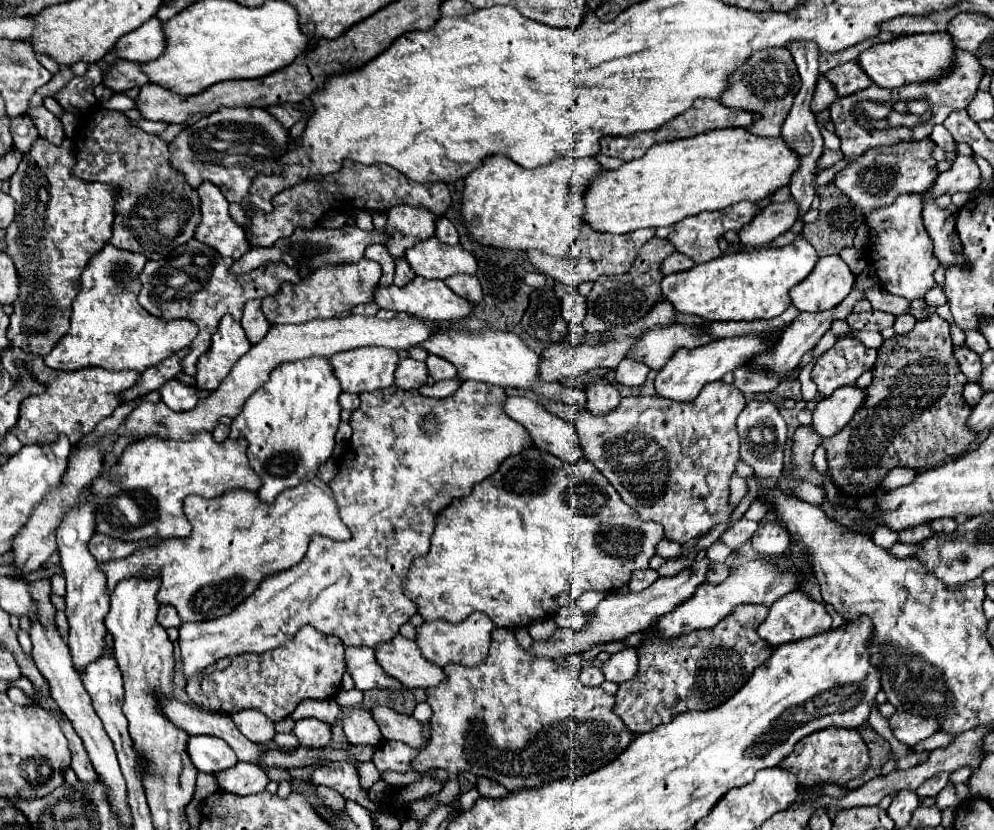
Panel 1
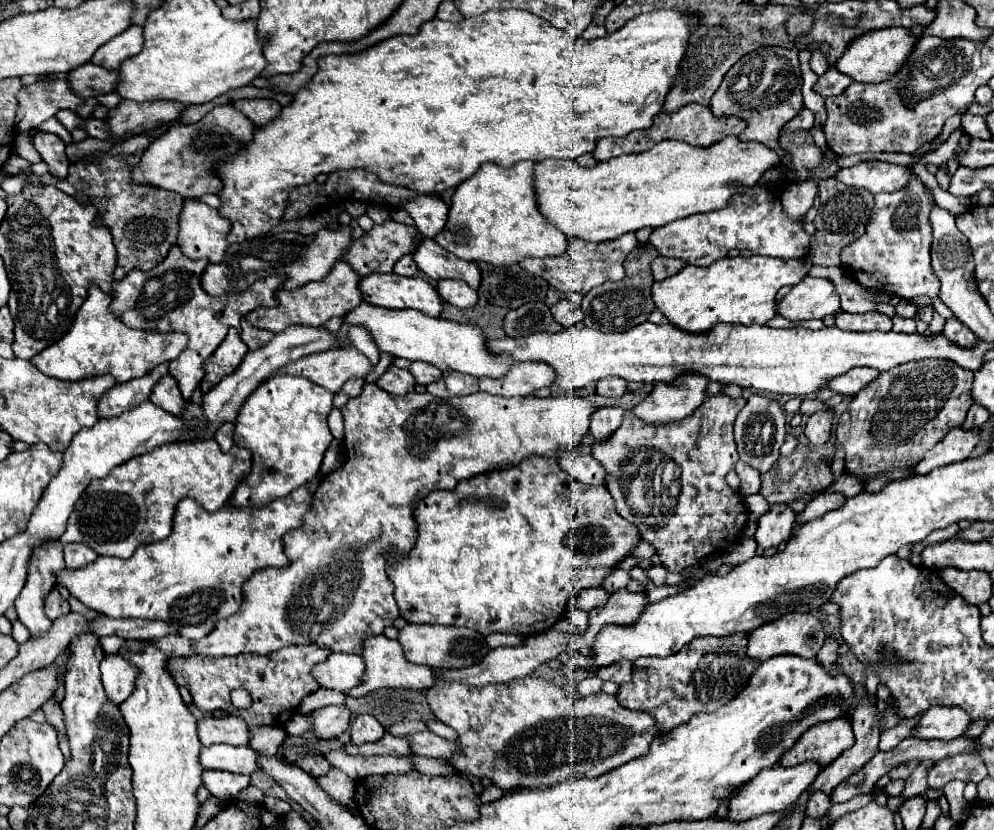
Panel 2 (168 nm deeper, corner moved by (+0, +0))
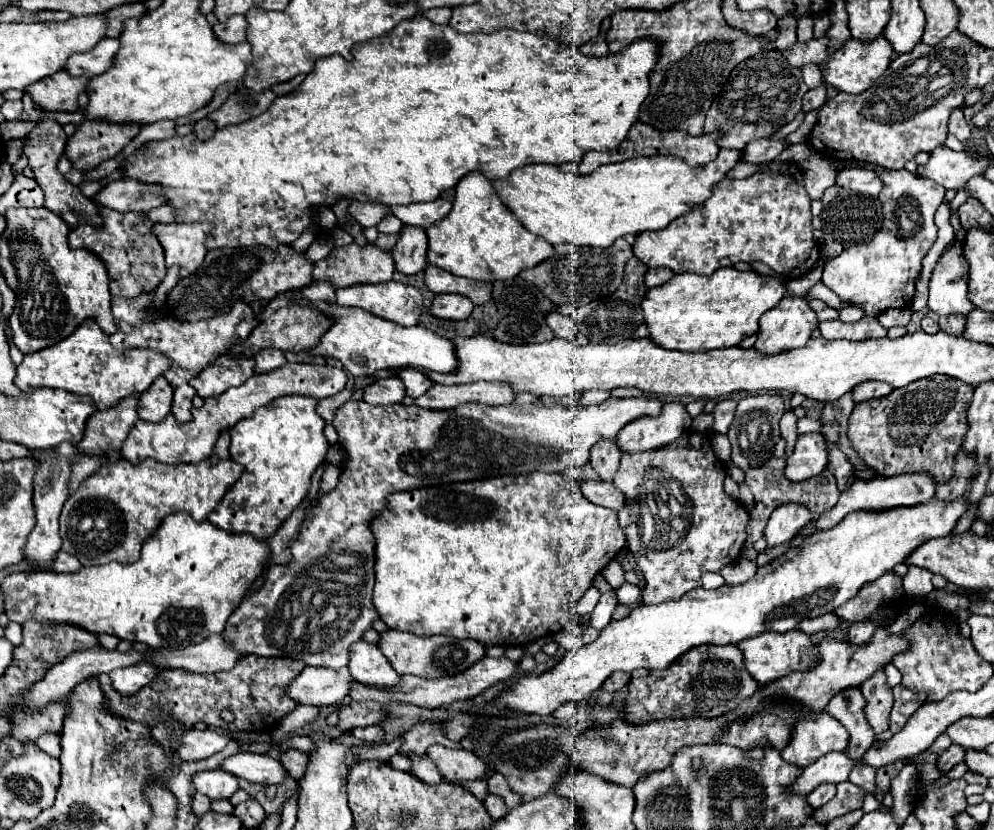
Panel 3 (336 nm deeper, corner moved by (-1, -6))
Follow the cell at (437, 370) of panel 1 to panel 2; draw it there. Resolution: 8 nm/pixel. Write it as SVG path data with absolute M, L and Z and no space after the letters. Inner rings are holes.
M413 362L409 370L411 370L411 374L415 376L415 380L417 380L419 384L425 384L425 386L443 376L443 372L441 372L437 366L433 366L433 364L423 364L423 362Z

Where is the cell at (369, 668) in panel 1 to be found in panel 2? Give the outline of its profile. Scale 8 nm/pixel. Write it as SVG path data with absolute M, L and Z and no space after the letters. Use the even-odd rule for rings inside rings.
M333 652L325 662L313 668L313 676L323 688L347 692L361 684L361 676L365 676L365 662L357 654Z

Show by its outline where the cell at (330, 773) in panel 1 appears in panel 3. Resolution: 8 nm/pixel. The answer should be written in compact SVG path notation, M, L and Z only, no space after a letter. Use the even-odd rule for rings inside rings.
M286 750L280 754L280 762L282 766L288 770L288 774L298 780L304 770L306 770L306 764L308 764L308 754L302 752L302 750Z

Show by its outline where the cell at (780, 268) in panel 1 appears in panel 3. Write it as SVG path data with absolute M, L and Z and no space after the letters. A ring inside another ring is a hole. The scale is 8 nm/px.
M732 266L718 268L710 276L696 276L696 274L674 274L670 282L664 286L652 288L646 292L642 300L644 324L650 330L650 340L662 348L670 346L668 350L680 352L706 352L716 348L732 348L740 344L740 340L758 332L760 316L774 308L786 296L786 284L776 278L768 278L756 272L738 272Z

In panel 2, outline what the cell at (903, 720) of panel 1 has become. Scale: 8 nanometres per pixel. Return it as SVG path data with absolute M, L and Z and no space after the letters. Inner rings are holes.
M933 706L921 712L917 728L913 728L913 738L921 738L921 740L959 738L963 736L967 724L969 724L969 716L965 710Z

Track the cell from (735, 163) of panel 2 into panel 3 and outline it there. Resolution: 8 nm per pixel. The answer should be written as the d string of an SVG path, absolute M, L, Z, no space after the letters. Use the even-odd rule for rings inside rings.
M721 148L716 160L702 168L690 168L674 156L630 158L618 164L606 164L586 176L560 172L552 164L530 164L510 172L506 178L492 180L498 198L532 234L552 244L568 242L576 246L606 248L624 234L666 228L672 220L690 210L690 204L702 204L716 182L741 161L739 150Z

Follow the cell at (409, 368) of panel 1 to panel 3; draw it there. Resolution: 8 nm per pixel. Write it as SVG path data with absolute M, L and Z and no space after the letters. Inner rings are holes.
M390 376L390 378L384 378L384 380L378 380L370 386L364 388L364 396L362 400L368 402L368 404L398 404L400 400L404 398L404 384L398 376Z

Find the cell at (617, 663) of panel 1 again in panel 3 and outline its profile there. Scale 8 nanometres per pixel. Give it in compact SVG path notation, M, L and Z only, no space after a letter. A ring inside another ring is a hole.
M612 674L606 682L604 682L604 690L608 690L608 692L618 692L618 690L622 690L626 684L630 682L630 674Z

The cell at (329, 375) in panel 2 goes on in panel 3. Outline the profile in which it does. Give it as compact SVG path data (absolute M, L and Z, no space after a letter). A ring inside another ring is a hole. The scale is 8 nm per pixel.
M286 364L278 370L266 372L266 374L254 374L250 380L246 380L238 388L230 388L220 396L206 398L202 408L194 408L194 420L188 424L176 424L174 416L170 414L162 422L134 422L134 430L130 430L126 442L122 444L122 460L130 464L138 464L144 458L154 458L162 464L196 464L200 460L206 460L214 444L218 440L218 434L222 430L230 430L238 420L250 416L256 408L272 402L280 396L312 396L312 398L328 398L338 394L346 386L346 372L342 368L330 368L330 366L316 366L316 364Z

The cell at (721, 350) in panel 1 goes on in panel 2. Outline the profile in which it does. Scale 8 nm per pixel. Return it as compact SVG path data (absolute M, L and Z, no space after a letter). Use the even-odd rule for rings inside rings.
M685 376L681 384L655 384L653 392L633 412L647 424L683 420L703 404L707 386L705 376Z

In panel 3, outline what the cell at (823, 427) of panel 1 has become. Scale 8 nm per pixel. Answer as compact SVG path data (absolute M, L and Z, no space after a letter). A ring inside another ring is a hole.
M802 434L796 442L794 454L786 460L784 474L790 482L800 482L822 474L826 462L826 442L822 434Z

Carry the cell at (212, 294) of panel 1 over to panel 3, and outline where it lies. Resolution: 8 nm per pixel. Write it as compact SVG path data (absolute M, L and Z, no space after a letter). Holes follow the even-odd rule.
M178 266L168 268L168 274L162 280L162 284L158 286L158 290L154 290L150 294L140 294L138 298L112 298L114 322L116 324L128 322L132 326L132 332L118 330L116 334L110 336L110 344L118 352L124 352L124 354L126 354L126 350L132 350L132 348L150 348L150 350L158 350L160 354L170 358L172 366L164 374L164 378L168 380L168 384L174 390L172 414L182 424L182 422L192 420L190 410L192 410L192 398L196 396L196 390L188 384L190 378L198 376L206 366L210 366L210 362L214 362L214 358L218 358L218 354L226 354L232 346L246 342L246 338L250 336L250 332L254 330L254 326L258 322L256 322L252 308L243 300L237 301L229 313L214 316L210 320L198 320L198 322L174 320L164 310L166 310L166 294L180 278L178 272L180 272Z

